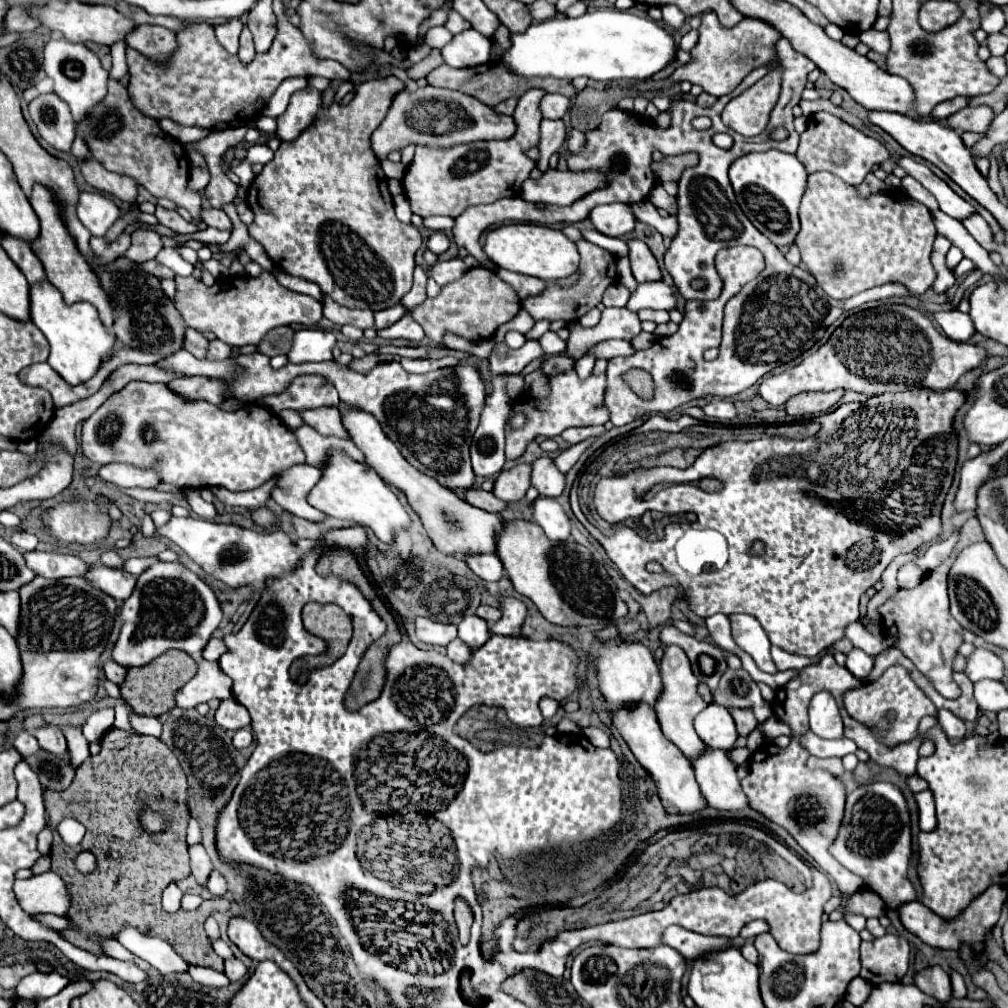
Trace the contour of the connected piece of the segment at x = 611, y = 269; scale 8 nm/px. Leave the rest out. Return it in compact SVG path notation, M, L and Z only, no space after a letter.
M578 241L576 245L578 245L580 257L582 257L580 259L580 273L582 275L580 275L578 283L568 287L568 289L562 289L556 283L546 283L546 291L542 295L528 297L522 301L522 307L532 315L534 321L540 321L540 319L546 319L546 321L558 321L558 319L578 321L582 315L586 315L590 309L594 309L602 301L604 291L618 281L616 257L612 253L608 253L602 247L588 243L588 241Z

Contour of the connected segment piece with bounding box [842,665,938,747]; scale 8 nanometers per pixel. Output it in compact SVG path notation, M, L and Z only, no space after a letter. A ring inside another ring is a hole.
M894 665L888 667L886 673L882 677L878 677L876 681L864 683L858 689L850 689L842 695L844 699L844 707L850 713L852 719L860 721L862 725L870 727L872 731L876 731L876 737L886 745L886 747L896 747L900 743L908 743L912 739L918 737L916 725L922 717L938 715L938 709L934 707L934 703L914 685L914 681L910 679L910 675L906 673L906 669ZM894 711L894 717L888 719L886 713Z

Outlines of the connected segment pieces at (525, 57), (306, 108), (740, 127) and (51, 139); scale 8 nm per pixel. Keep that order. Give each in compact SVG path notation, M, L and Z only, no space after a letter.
M594 9L582 17L554 17L532 23L526 33L512 35L512 47L502 53L498 63L506 63L522 77L588 77L598 81L648 79L676 61L676 41L672 33L652 21L630 11Z
M306 87L292 95L288 109L276 119L278 121L278 139L280 141L294 141L300 133L310 125L310 119L316 117L318 107L322 103L322 93L314 87Z
M778 67L740 97L732 99L722 113L722 121L744 137L762 133L780 95L780 75L782 69Z
M54 93L40 95L30 103L30 117L48 145L58 151L70 151L76 137L76 125L64 101L58 101Z

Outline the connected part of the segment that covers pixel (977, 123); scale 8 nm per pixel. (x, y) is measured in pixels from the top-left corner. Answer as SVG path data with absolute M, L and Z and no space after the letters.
M984 105L982 107L964 107L958 113L952 113L950 117L946 117L944 125L958 133L964 133L964 131L984 133L992 119L994 119L994 111L990 107L984 107Z

